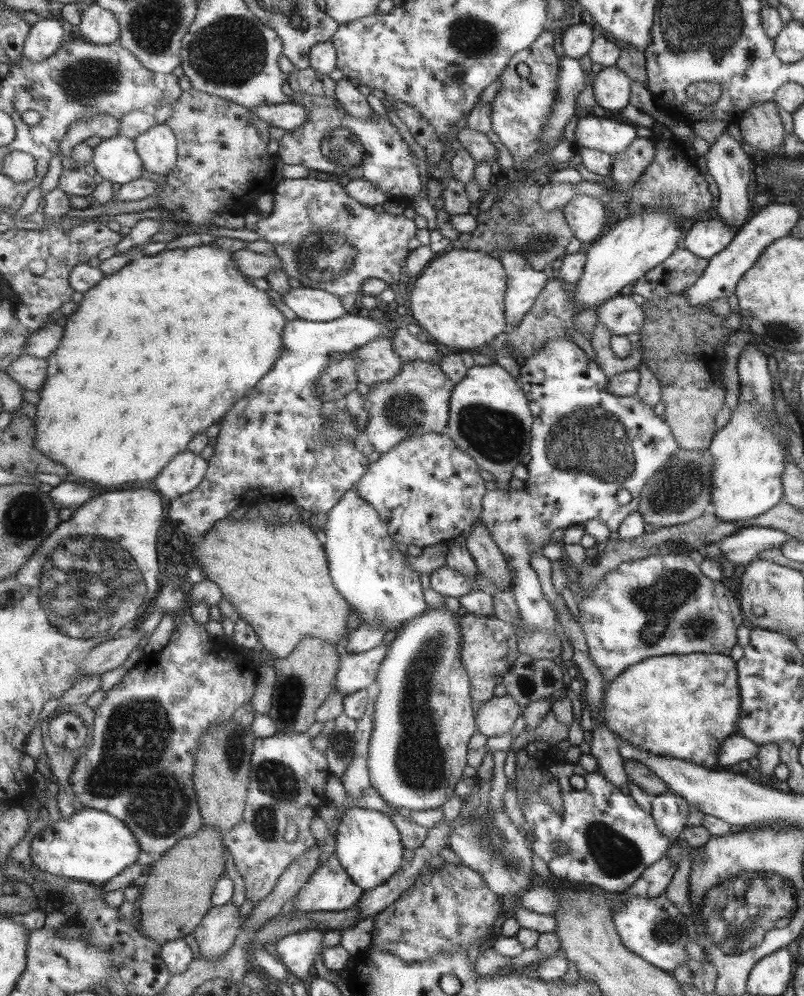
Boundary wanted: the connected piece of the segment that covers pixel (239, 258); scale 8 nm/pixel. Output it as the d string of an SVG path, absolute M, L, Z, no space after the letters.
M245 248L232 252L232 258L245 276L251 276L259 283L263 283L272 270L283 266L282 260L276 253L257 253Z

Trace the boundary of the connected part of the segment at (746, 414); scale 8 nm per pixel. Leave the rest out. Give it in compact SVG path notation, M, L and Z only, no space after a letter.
M748 343L739 353L736 364L739 382L737 408L729 421L710 440L711 489L713 514L723 522L755 518L777 504L781 498L782 473L787 464L783 444L769 427L765 412L773 410L773 390L765 356Z

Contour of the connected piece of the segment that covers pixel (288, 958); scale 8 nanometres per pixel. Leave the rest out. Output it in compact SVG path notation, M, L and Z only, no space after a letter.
M307 930L289 934L274 944L274 955L288 971L299 979L308 980L314 976L315 960L322 954L323 936L326 930Z

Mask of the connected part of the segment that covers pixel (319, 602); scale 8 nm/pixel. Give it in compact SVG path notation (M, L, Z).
M230 517L221 519L214 528L211 528L210 532L207 532L207 536L202 539L193 541L192 556L194 564L197 564L204 571L205 578L216 582L221 588L224 599L228 600L239 612L239 618L246 620L259 635L262 641L261 647L264 647L269 653L272 653L277 658L287 658L298 646L298 644L306 636L321 637L328 640L335 645L341 638L345 637L348 642L348 636L351 630L347 630L347 616L352 613L352 606L348 604L347 599L339 592L339 589L334 585L334 580L331 578L330 564L325 552L324 545L317 540L315 536L316 530L311 529L311 526L305 524L291 524L280 523L279 525L267 524L267 522L261 518L255 518L253 520L234 520Z

